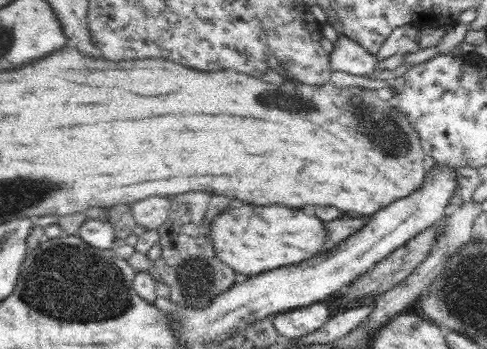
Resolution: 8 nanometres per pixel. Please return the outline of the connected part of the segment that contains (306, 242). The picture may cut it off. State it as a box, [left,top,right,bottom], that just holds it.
[211,203,327,276]

